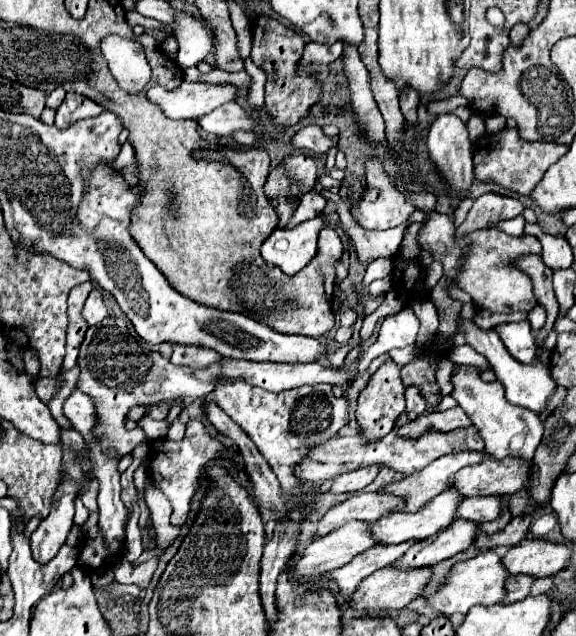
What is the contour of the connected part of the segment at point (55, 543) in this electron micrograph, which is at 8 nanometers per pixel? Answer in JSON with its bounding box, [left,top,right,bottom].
[32,468,82,564]

